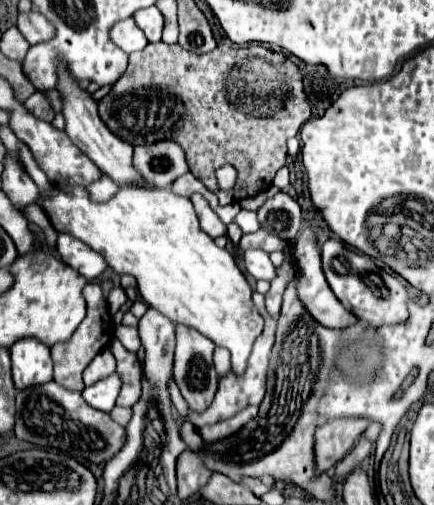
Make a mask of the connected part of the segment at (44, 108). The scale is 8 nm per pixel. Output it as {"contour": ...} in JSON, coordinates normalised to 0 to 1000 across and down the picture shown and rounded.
{"contour":[[[81,180],[53,208],[62,208],[62,216],[81,232],[90,232],[99,240],[122,240],[122,232],[127,232],[127,220],[122,220],[122,212],[118,212],[104,180]]]}

